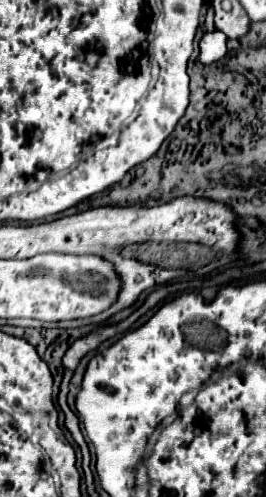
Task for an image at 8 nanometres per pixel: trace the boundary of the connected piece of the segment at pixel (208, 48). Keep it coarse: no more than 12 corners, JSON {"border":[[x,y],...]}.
{"border":[[206,32],[200,40],[202,64],[218,62],[226,54],[226,34]]}

